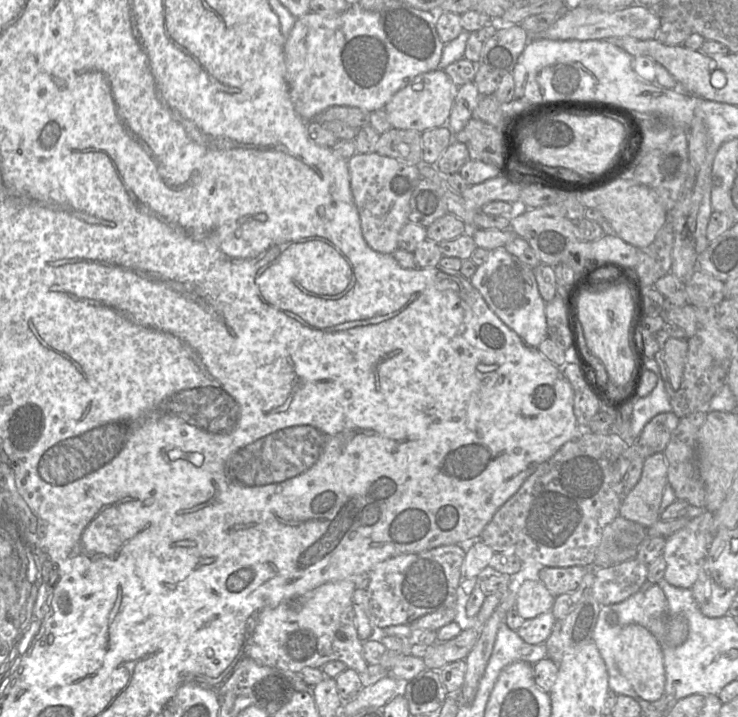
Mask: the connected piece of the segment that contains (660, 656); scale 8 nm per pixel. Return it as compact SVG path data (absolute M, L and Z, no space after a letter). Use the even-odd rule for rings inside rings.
M639 624L622 627L614 642L614 659L620 673L641 698L646 701L661 698L666 682L663 645L646 628Z

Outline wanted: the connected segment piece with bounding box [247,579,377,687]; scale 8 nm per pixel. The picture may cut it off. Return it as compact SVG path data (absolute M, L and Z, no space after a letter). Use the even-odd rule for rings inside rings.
M355 579L331 581L322 584L304 595L284 601L271 608L265 608L257 615L256 625L247 645L247 656L257 663L280 671L299 673L305 667L322 668L330 661L341 661L347 668L359 675L363 687L375 681L375 669L372 669L363 657L361 641L356 629L355 613L352 606L352 594Z

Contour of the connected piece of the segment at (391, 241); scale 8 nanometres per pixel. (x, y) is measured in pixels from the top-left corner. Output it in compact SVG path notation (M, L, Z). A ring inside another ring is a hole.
M357 152L347 162L364 240L374 251L392 254L399 247L401 229L409 221L411 195L421 179L419 168L377 152Z

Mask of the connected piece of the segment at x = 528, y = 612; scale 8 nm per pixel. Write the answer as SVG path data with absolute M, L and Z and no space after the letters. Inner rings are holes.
M525 580L518 587L514 608L518 614L531 619L551 611L555 597L539 580Z

